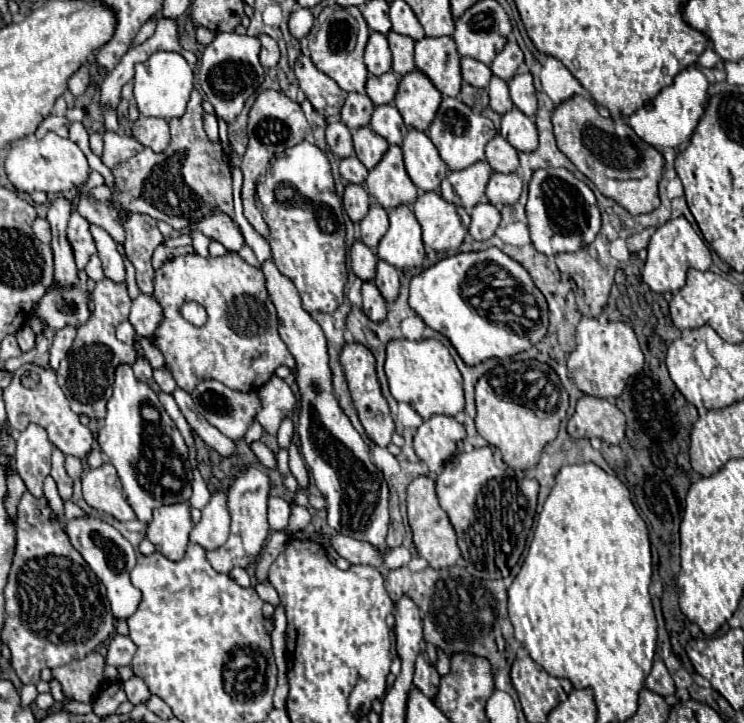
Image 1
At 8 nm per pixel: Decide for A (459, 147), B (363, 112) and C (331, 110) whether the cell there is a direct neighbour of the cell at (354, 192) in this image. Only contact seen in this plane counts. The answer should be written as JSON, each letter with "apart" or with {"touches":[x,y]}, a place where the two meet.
{"A":"apart","B":"apart","C":"apart"}

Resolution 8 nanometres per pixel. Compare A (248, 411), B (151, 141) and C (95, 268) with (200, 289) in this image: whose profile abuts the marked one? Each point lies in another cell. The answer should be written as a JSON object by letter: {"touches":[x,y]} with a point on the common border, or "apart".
{"A":{"touches":[223,384]},"B":"apart","C":"apart"}

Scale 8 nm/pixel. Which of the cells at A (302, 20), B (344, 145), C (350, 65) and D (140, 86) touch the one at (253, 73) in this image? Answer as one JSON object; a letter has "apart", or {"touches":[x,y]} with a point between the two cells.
{"A":"apart","B":"apart","C":"apart","D":{"touches":[195,78]}}

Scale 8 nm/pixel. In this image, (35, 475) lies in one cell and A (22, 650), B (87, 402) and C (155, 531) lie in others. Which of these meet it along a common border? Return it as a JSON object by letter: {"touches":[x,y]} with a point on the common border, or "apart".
{"A":{"touches":[33,495]},"B":"apart","C":"apart"}

